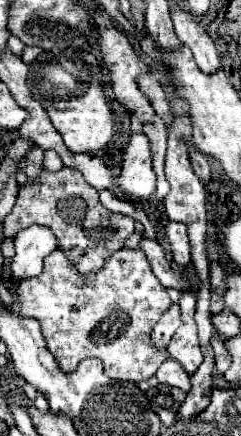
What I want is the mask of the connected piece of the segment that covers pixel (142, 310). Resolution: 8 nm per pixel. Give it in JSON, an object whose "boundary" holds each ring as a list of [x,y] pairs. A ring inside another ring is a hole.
{"boundary":[[[61,248],[51,252],[43,262],[41,276],[33,276],[29,280],[21,280],[17,286],[17,312],[19,316],[29,316],[41,324],[41,332],[45,336],[49,352],[55,356],[59,368],[63,372],[73,372],[77,364],[85,358],[97,356],[103,360],[105,374],[113,380],[129,380],[141,382],[155,376],[157,368],[163,360],[167,360],[165,350],[157,350],[151,346],[149,336],[157,320],[169,310],[171,298],[161,282],[151,272],[151,266],[141,250],[117,250],[109,260],[105,260],[99,272],[91,272],[89,276],[81,276]]]}

